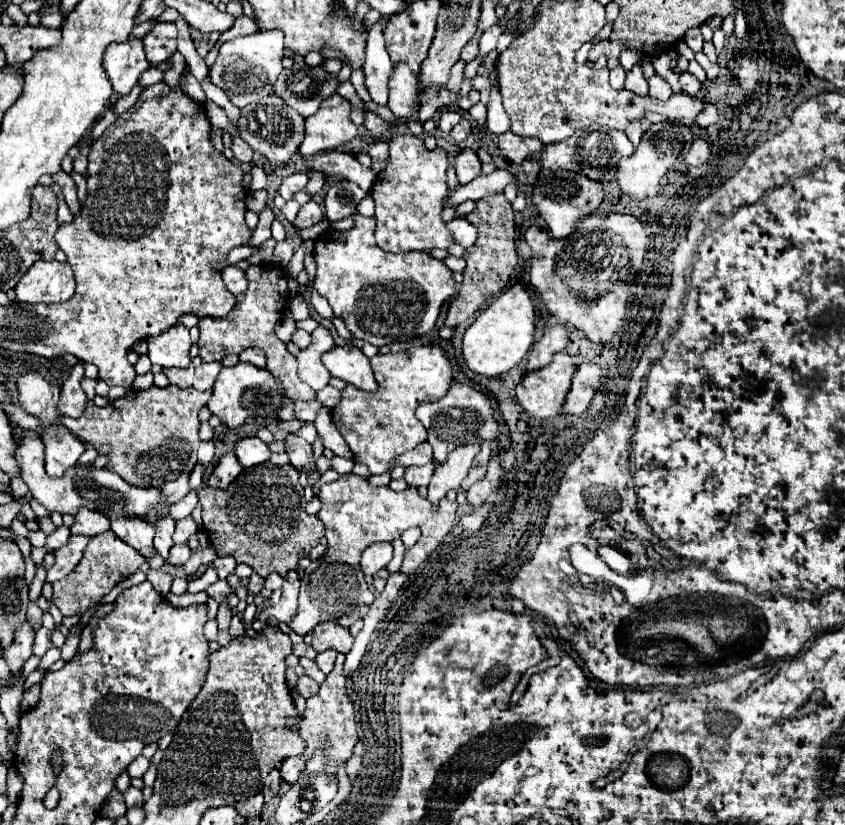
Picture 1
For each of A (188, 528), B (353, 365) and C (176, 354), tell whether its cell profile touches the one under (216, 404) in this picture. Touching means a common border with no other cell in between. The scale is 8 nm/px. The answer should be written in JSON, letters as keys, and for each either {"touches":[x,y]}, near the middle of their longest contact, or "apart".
{"A":"apart","B":"apart","C":"apart"}

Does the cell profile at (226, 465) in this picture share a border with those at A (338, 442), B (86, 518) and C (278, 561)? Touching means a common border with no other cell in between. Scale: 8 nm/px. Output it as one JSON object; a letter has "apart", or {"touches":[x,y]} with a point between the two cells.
{"A":"apart","B":"apart","C":{"touches":[228,485]}}

